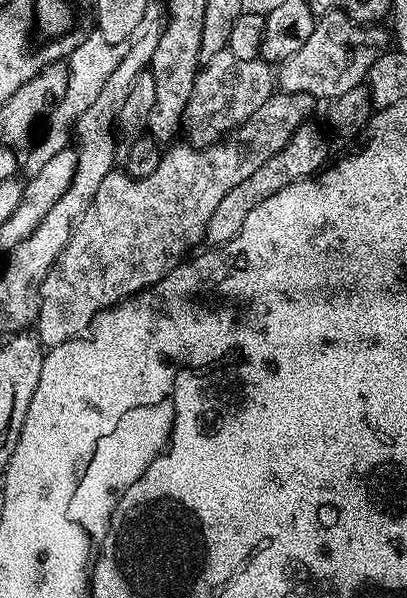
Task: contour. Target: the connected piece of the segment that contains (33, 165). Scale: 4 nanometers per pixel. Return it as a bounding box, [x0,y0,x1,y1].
[22,34,127,176]

